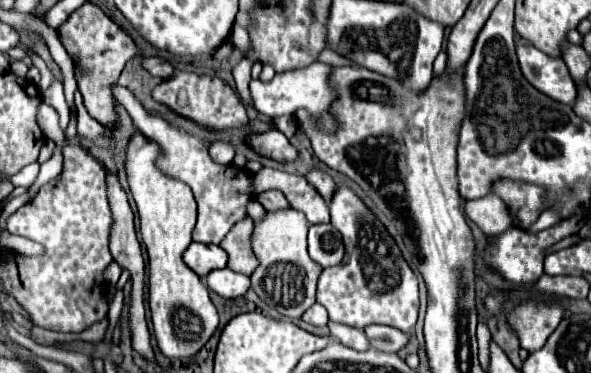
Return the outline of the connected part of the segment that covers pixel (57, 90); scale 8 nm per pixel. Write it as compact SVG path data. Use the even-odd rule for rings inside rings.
M55 79L55 83L53 83L47 91L43 91L43 93L41 93L41 97L43 97L43 101L45 101L47 105L51 105L51 107L55 107L55 109L57 109L61 129L65 131L65 129L67 129L67 123L69 123L69 107L67 107L67 103L65 103L63 83Z

